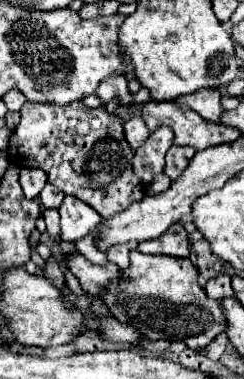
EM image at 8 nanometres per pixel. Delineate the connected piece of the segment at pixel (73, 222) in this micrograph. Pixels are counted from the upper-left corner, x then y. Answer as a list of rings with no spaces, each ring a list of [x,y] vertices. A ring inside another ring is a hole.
[[[65,197],[59,207],[59,213],[61,213],[61,239],[63,241],[77,241],[85,237],[87,233],[95,229],[95,225],[101,219],[101,215],[93,207],[87,207],[87,203],[75,197]]]

